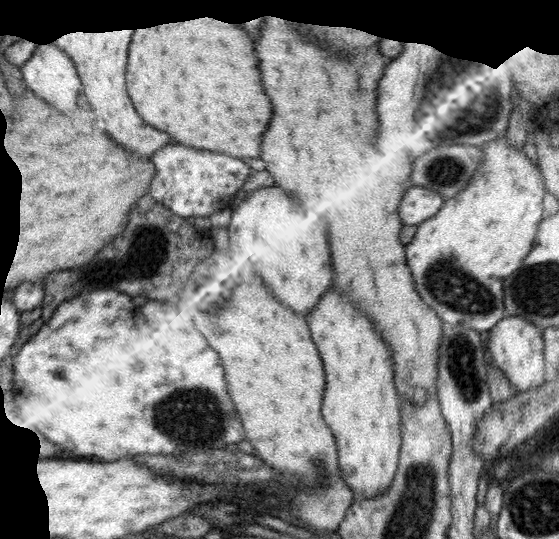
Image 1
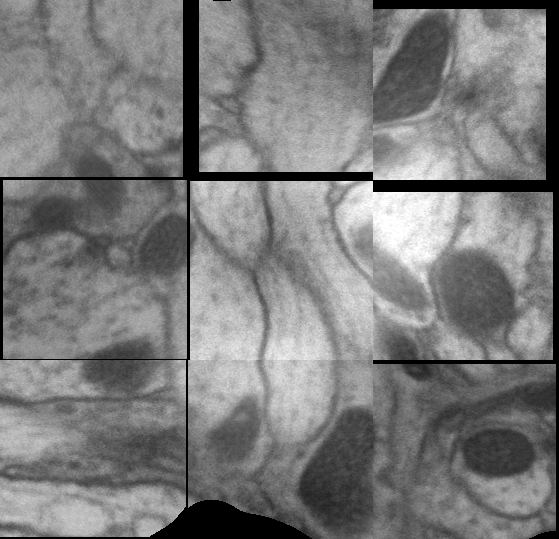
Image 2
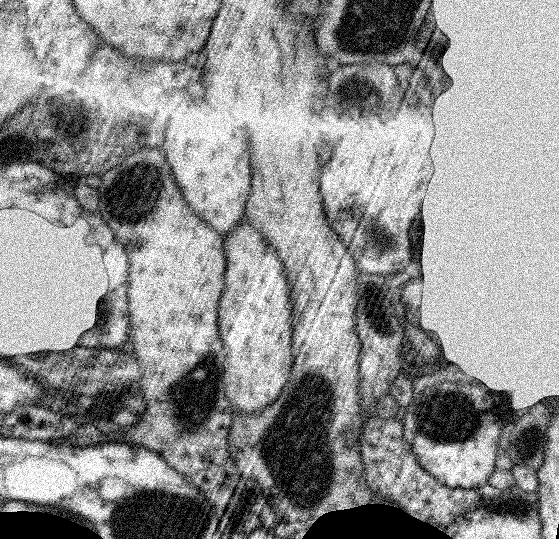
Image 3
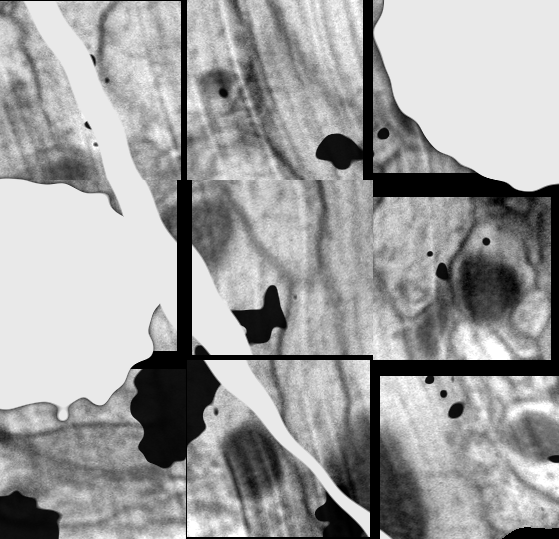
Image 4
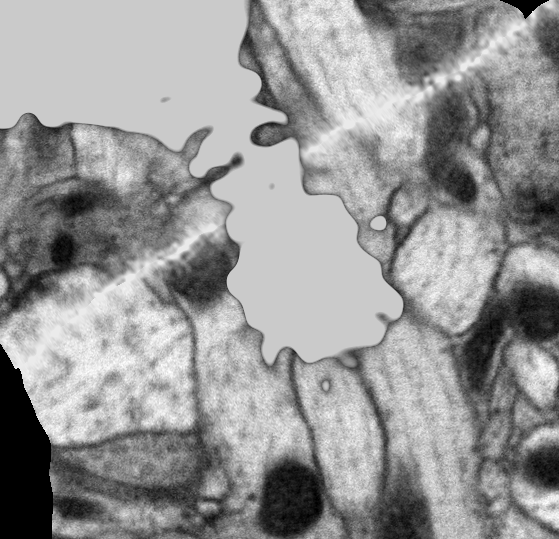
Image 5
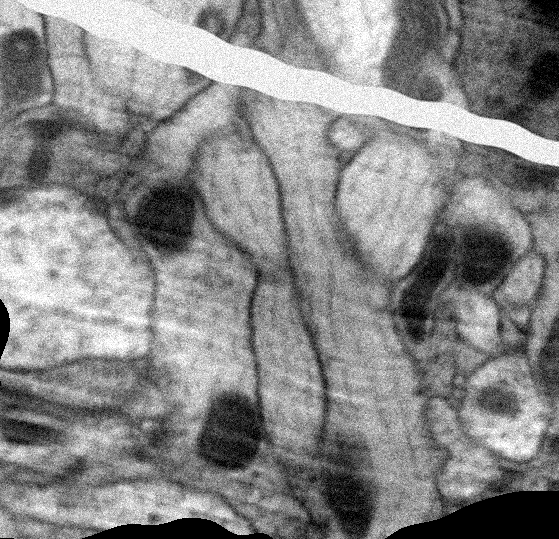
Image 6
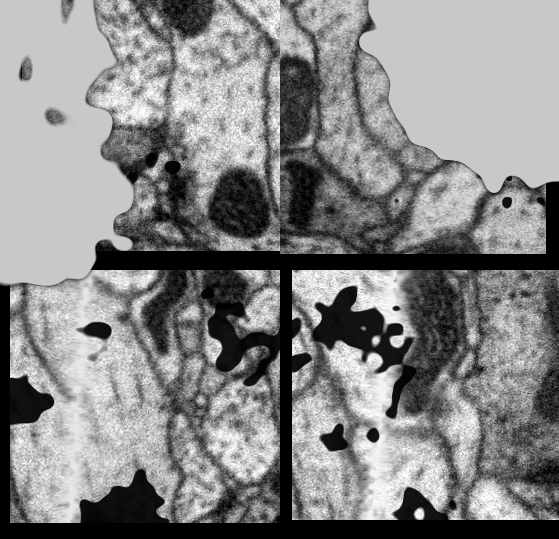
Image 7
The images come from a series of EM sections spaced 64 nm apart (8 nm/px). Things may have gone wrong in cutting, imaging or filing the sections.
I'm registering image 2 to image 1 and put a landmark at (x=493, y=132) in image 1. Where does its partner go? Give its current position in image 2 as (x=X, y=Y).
(x=426, y=110)

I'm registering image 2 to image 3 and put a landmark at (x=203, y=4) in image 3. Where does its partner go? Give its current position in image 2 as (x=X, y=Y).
(x=237, y=51)

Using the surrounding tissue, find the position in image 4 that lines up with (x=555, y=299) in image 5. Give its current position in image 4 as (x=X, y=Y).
(x=505, y=283)

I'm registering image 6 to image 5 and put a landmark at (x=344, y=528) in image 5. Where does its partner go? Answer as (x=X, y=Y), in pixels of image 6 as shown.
(x=281, y=463)

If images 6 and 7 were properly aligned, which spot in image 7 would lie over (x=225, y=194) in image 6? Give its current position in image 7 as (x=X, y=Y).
(x=504, y=245)

